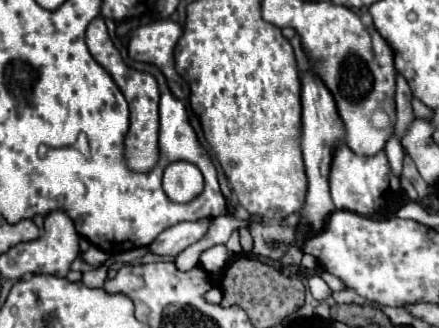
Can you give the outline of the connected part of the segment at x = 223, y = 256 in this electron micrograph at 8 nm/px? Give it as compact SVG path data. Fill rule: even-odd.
M216 245L204 251L199 259L199 265L209 273L219 273L229 261L228 249L225 245Z

